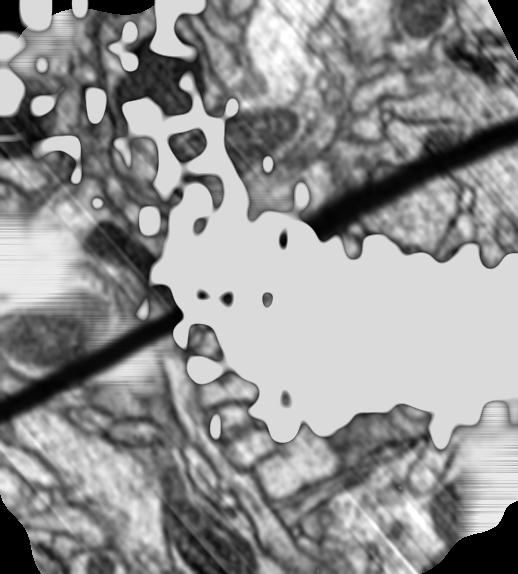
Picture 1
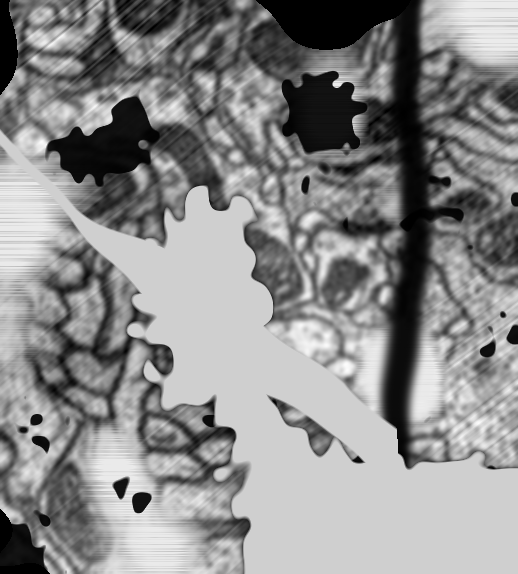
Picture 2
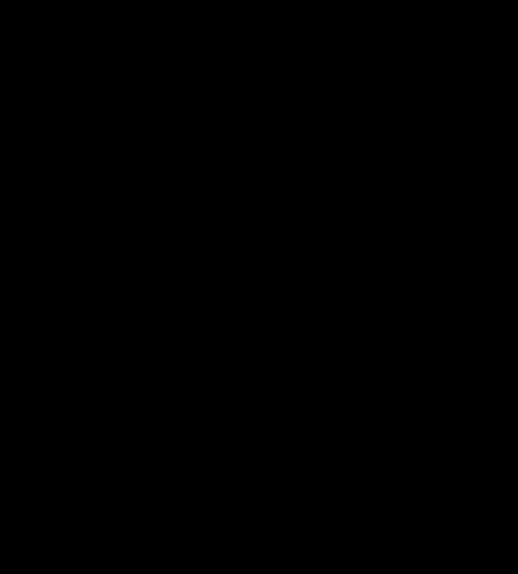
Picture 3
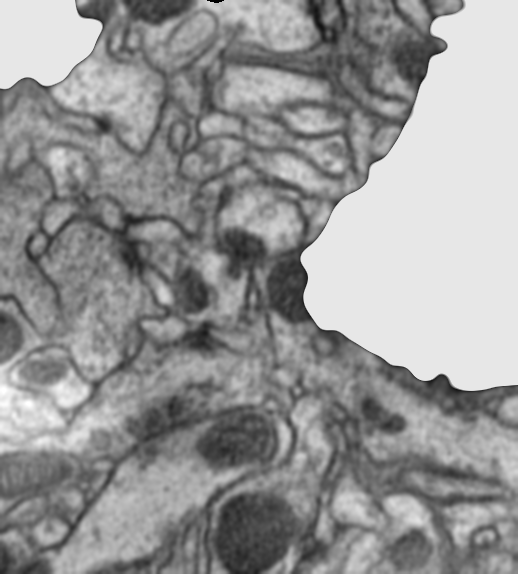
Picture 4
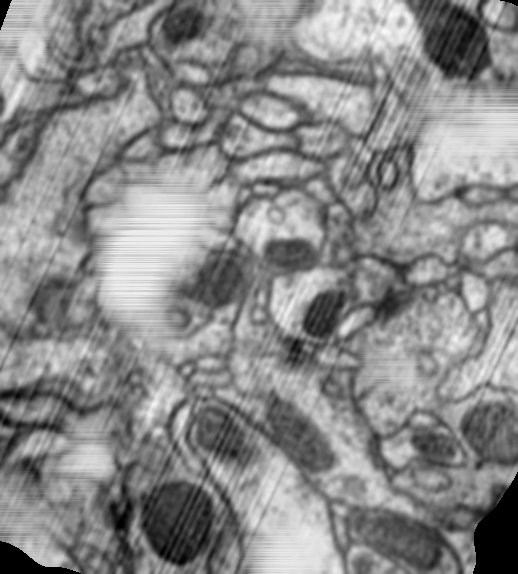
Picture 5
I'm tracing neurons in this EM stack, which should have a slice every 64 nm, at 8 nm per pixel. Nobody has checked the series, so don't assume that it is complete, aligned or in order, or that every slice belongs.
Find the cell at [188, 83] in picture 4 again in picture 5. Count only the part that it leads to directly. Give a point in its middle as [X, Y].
[399, 124]

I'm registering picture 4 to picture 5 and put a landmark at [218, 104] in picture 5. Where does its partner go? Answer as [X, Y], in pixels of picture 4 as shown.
[361, 130]

